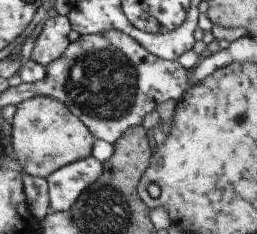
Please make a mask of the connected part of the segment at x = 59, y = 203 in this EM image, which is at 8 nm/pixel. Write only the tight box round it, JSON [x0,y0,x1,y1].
[46,156,105,215]

